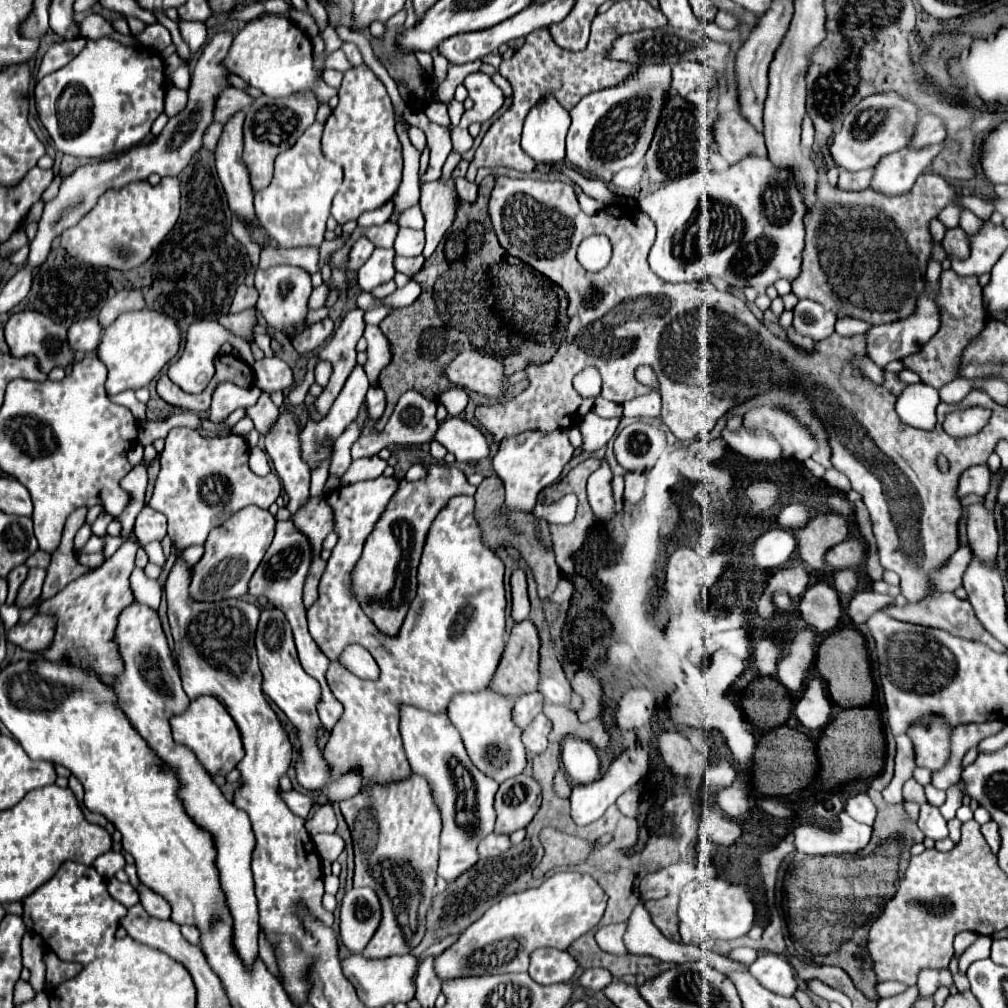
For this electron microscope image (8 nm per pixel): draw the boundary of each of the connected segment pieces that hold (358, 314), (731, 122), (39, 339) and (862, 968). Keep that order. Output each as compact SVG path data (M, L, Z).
M360 309L348 311L348 315L344 317L340 329L320 349L320 353L318 353L320 361L328 361L332 365L330 381L314 401L314 409L320 415L326 415L326 409L332 407L334 399L338 397L338 393L344 387L344 381L348 379L350 371L356 365L356 343L362 337L362 331L364 331L362 311Z
M728 111L718 115L714 121L714 135L710 135L710 143L716 141L718 153L730 163L738 163L748 155L766 157L764 137L742 119L738 111Z
M18 311L18 313L10 315L10 319L4 325L4 337L6 337L6 343L14 357L24 357L24 355L32 353L38 357L42 371L46 371L46 373L56 365L66 367L72 361L72 351L66 343L66 327L54 323L50 317L46 317L38 311Z
M864 925L864 931L862 927L858 927L854 931L854 935L834 953L830 955L816 955L814 961L818 965L836 965L836 967L842 967L852 983L856 985L856 989L860 989L868 999L874 999L878 1001L878 995L874 991L874 985L876 985L876 979L872 975L872 963L870 963L870 955L866 951L866 925Z

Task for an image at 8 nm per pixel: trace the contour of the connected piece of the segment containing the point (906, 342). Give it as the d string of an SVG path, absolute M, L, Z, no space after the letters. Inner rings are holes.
M932 259L930 265L928 265L928 291L922 295L922 299L918 299L918 307L914 311L914 315L906 317L906 319L900 319L900 321L894 321L894 323L888 323L888 325L874 325L870 327L864 337L866 337L866 349L868 349L868 357L878 365L878 367L884 367L886 363L894 361L894 359L902 359L906 355L912 355L916 351L920 351L920 347L938 331L940 327L940 313L938 313L938 307L934 305L934 287L938 283L938 275L942 271L942 265L938 259Z

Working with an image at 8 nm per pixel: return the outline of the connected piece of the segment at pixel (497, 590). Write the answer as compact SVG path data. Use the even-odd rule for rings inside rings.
M380 475L376 479L360 481L354 485L340 485L326 495L328 505L334 511L334 533L338 535L338 543L332 549L328 565L322 573L318 585L318 601L306 611L312 639L330 659L330 667L326 673L328 687L332 695L344 705L344 713L332 729L332 739L328 739L324 747L324 761L330 767L332 783L338 781L344 773L360 771L360 789L372 783L396 783L412 775L412 767L402 751L402 737L398 733L400 705L412 705L430 713L446 711L450 697L454 697L456 693L476 693L488 687L504 651L504 563L480 541L480 527L474 519L474 497L452 497L434 519L428 531L428 543L422 551L422 559L418 565L418 593L410 604L398 635L384 635L358 607L350 591L350 571L358 561L358 555L362 553L362 543L366 541L366 535L370 535L372 513L376 523L382 507L386 507L396 487L398 481L394 477ZM348 643L360 643L372 653L372 657L380 665L380 677L376 681L358 679L356 675L350 675L350 671L342 669L342 665L338 663L338 655Z

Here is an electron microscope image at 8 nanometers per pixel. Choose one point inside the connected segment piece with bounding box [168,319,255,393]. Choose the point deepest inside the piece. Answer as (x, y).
(195, 367)

